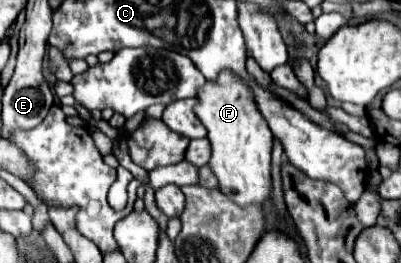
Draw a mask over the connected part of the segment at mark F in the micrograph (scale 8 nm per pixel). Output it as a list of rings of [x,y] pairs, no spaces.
[[[223,70],[215,82],[205,82],[197,90],[195,114],[207,128],[211,142],[211,168],[219,178],[219,190],[231,196],[235,204],[263,204],[271,194],[271,146],[273,134],[261,116],[249,84],[235,72]]]

